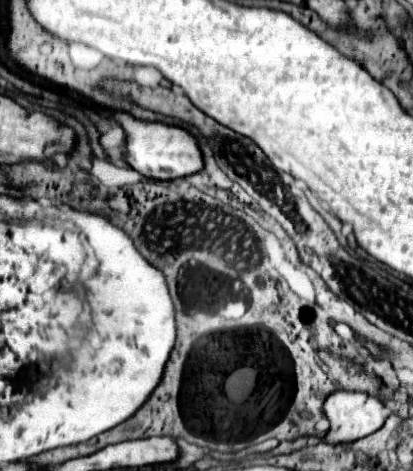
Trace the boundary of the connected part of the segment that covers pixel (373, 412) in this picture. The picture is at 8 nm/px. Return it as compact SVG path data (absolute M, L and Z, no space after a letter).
M338 390L326 398L324 414L330 420L328 442L338 444L376 432L384 424L388 410L378 396L368 392Z

